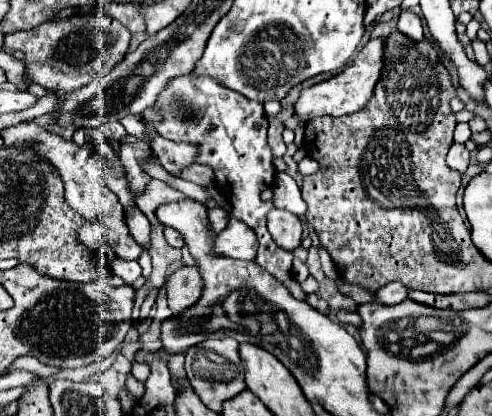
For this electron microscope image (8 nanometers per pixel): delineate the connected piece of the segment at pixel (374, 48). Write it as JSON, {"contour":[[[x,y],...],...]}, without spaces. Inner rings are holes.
{"contour":[[[369,40],[355,56],[353,66],[347,66],[343,72],[335,74],[333,78],[319,82],[311,88],[303,88],[299,100],[295,102],[295,116],[299,116],[301,122],[309,122],[317,116],[345,116],[363,110],[367,100],[373,94],[373,88],[379,80],[383,68],[383,40]]]}

